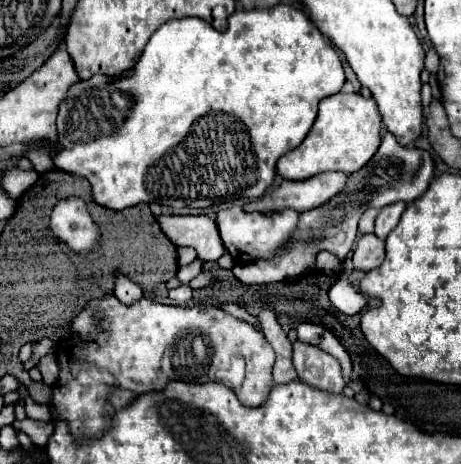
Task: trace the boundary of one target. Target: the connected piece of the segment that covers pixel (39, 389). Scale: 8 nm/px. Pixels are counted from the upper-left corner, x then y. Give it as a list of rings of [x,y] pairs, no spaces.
[[[30,379],[30,383],[26,385],[30,397],[34,399],[34,403],[40,403],[40,405],[50,405],[52,401],[52,387],[48,387],[46,383],[36,383]]]

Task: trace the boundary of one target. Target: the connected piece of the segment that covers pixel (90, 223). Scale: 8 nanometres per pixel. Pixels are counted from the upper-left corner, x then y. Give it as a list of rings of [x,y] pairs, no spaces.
[[[78,195],[60,199],[50,215],[50,231],[66,241],[76,253],[98,251],[98,225],[92,219],[86,201]]]

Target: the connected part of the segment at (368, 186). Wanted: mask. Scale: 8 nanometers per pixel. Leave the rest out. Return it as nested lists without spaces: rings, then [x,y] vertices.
[[[386,133],[382,137],[380,149],[374,153],[370,163],[364,165],[362,171],[350,175],[344,193],[336,195],[318,209],[300,213],[296,235],[292,235],[294,239],[290,239],[288,245],[282,251],[278,251],[278,255],[270,261],[252,261],[234,267],[236,279],[240,279],[246,285],[256,285],[256,283],[276,283],[288,277],[296,277],[314,267],[314,257],[318,251],[330,251],[340,261],[344,261],[354,245],[358,219],[370,205],[390,205],[396,201],[412,203],[414,199],[424,195],[432,177],[434,177],[434,161],[426,149],[404,147],[396,141],[392,133]]]

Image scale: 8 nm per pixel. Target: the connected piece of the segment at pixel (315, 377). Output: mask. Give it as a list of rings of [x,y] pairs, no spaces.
[[[296,341],[294,343],[294,367],[298,379],[310,387],[316,387],[326,393],[342,393],[346,383],[342,379],[340,363],[320,351],[318,347]]]

